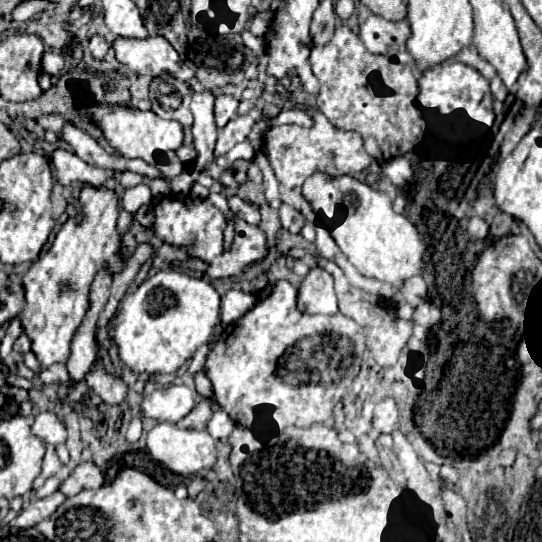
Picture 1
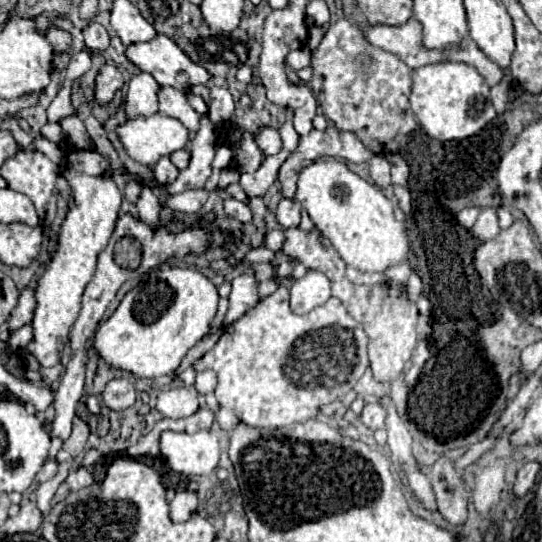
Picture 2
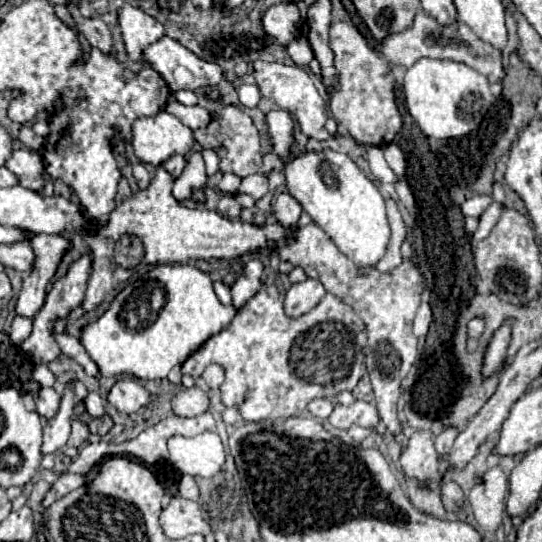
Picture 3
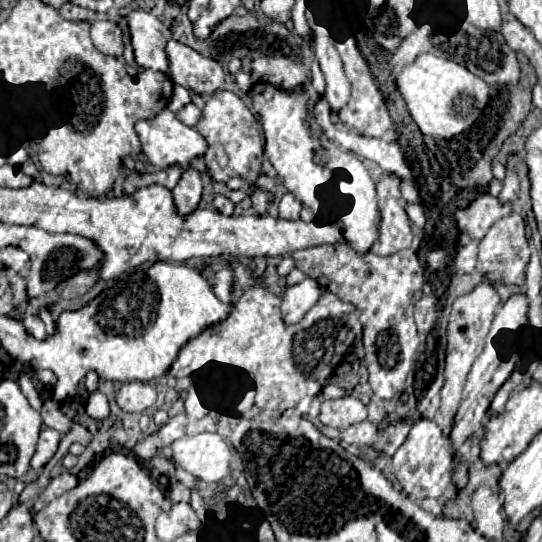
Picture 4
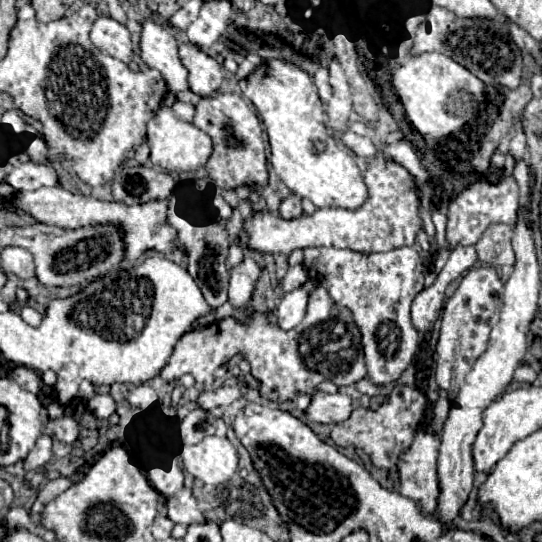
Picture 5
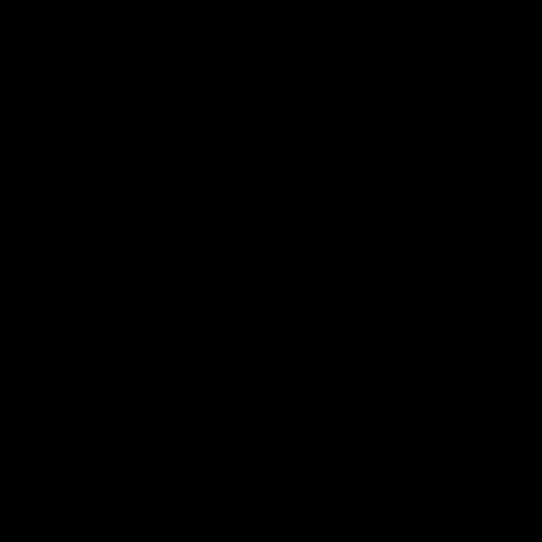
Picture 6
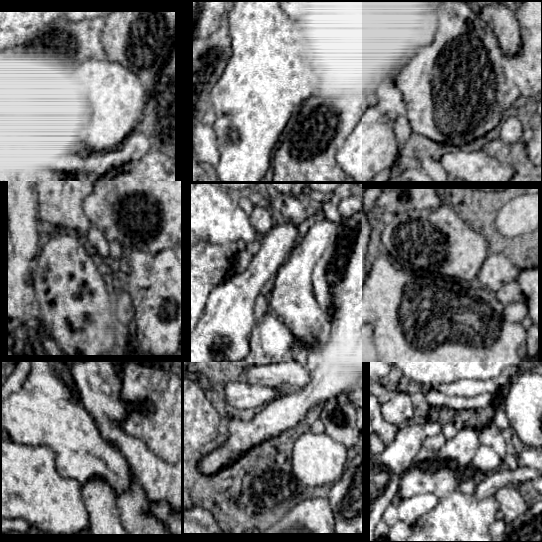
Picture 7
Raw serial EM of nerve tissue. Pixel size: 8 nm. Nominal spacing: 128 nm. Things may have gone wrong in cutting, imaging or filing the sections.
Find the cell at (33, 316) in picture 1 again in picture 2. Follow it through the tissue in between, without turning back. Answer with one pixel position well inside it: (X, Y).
(85, 233)

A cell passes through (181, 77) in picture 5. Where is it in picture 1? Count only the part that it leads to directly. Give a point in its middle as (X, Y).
(121, 14)

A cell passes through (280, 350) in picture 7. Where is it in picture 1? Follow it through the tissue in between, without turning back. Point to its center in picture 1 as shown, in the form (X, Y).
(316, 296)

